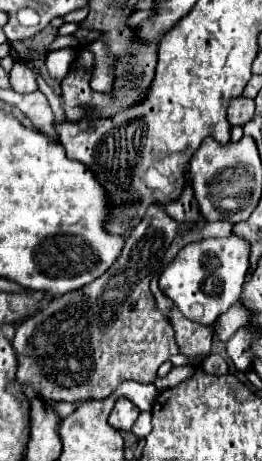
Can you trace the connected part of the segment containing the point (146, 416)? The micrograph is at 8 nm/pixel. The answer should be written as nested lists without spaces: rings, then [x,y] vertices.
[[[141,411],[131,431],[140,439],[145,438],[152,430],[152,414],[149,411]]]

